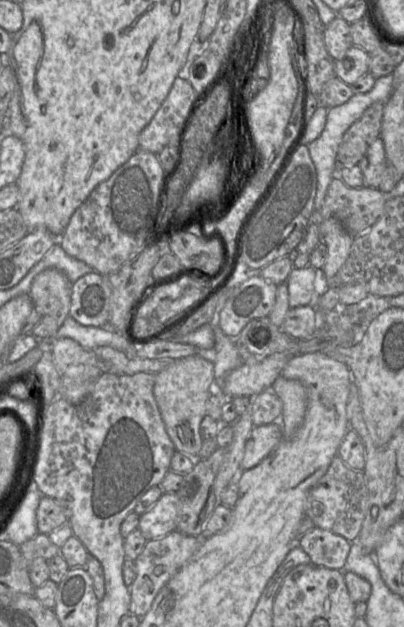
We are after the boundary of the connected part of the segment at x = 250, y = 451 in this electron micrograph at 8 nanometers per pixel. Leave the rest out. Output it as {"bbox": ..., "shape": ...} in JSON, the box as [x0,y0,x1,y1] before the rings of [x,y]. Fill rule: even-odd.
{"bbox":[241,422,283,470],"shape":[[[280,422],[254,426],[246,441],[241,469],[247,470],[258,465],[277,447],[283,439]]]}

